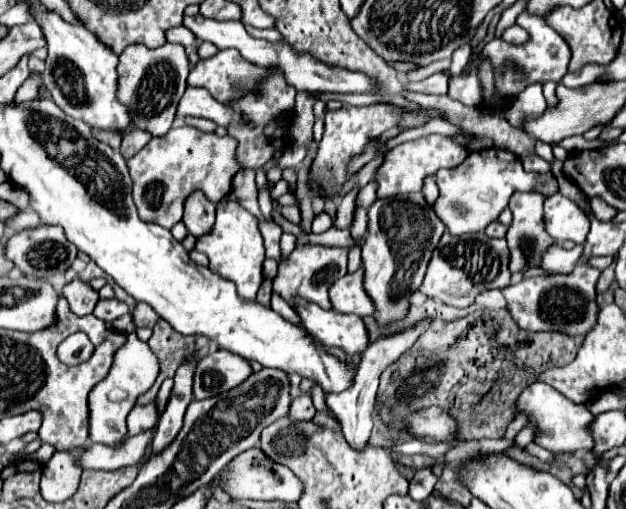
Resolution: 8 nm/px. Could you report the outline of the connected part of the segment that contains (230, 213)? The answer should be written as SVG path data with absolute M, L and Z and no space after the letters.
M223 203L216 207L215 227L211 233L197 238L196 251L203 251L209 257L209 269L219 273L225 279L231 279L237 285L237 291L245 299L253 299L263 283L263 237L259 231L257 219L239 203Z

